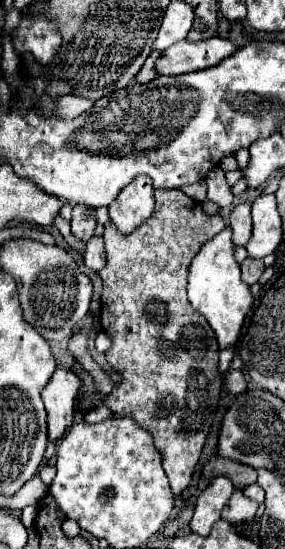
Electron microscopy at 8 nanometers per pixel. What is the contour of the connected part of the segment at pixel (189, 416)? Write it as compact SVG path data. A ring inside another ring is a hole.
M156 190L154 200L156 206L150 220L144 220L134 232L122 234L112 222L106 222L104 226L102 238L106 244L106 266L100 270L103 283L100 324L112 338L112 350L106 358L122 376L122 382L116 384L108 396L106 406L114 416L130 416L140 428L152 432L156 448L164 454L164 470L170 480L170 488L178 496L190 484L194 466L200 460L222 388L216 336L206 318L188 302L186 276L198 250L226 226L220 216L204 214L202 206L182 190Z

